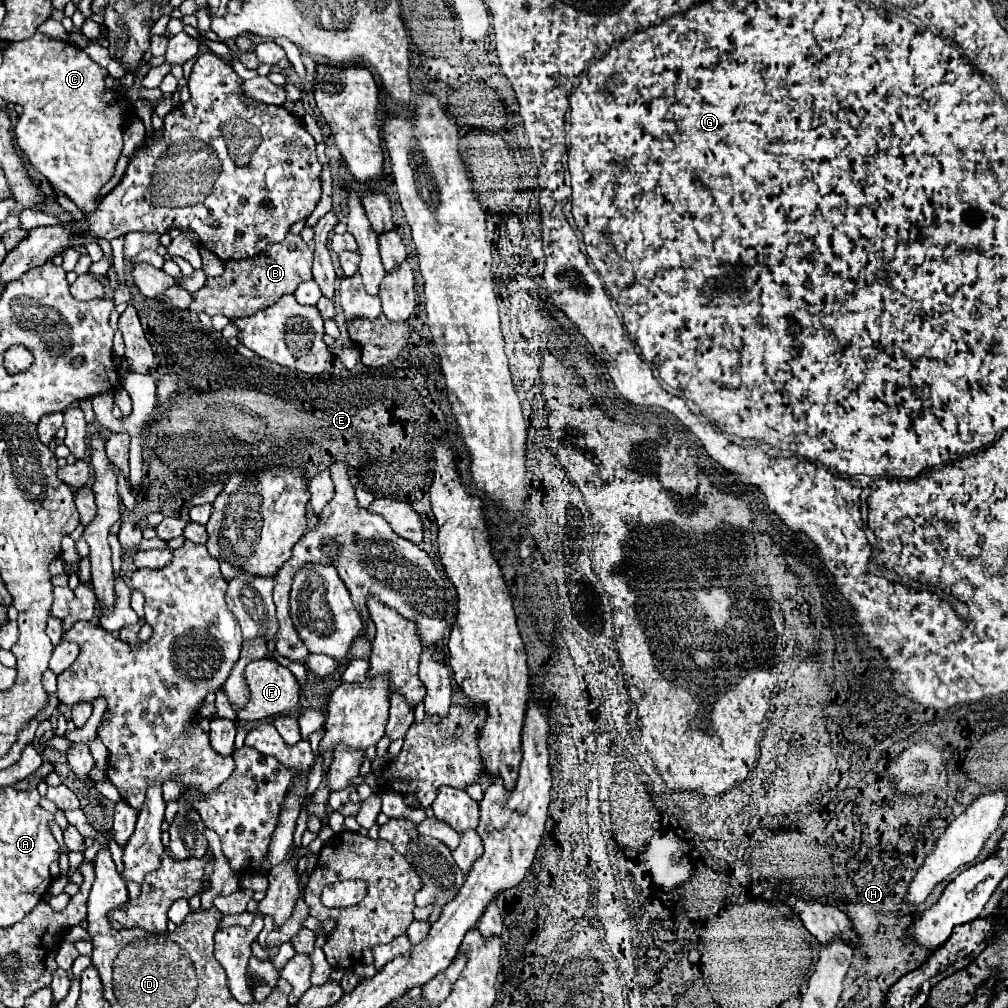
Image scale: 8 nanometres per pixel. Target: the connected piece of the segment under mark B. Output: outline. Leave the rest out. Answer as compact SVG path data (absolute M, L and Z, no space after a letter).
M286 234L284 242L266 246L256 258L228 260L224 272L216 278L208 278L206 284L192 294L190 312L206 312L208 316L224 314L228 318L242 318L274 304L284 294L294 294L300 282L312 280L312 256L314 252L298 234Z

